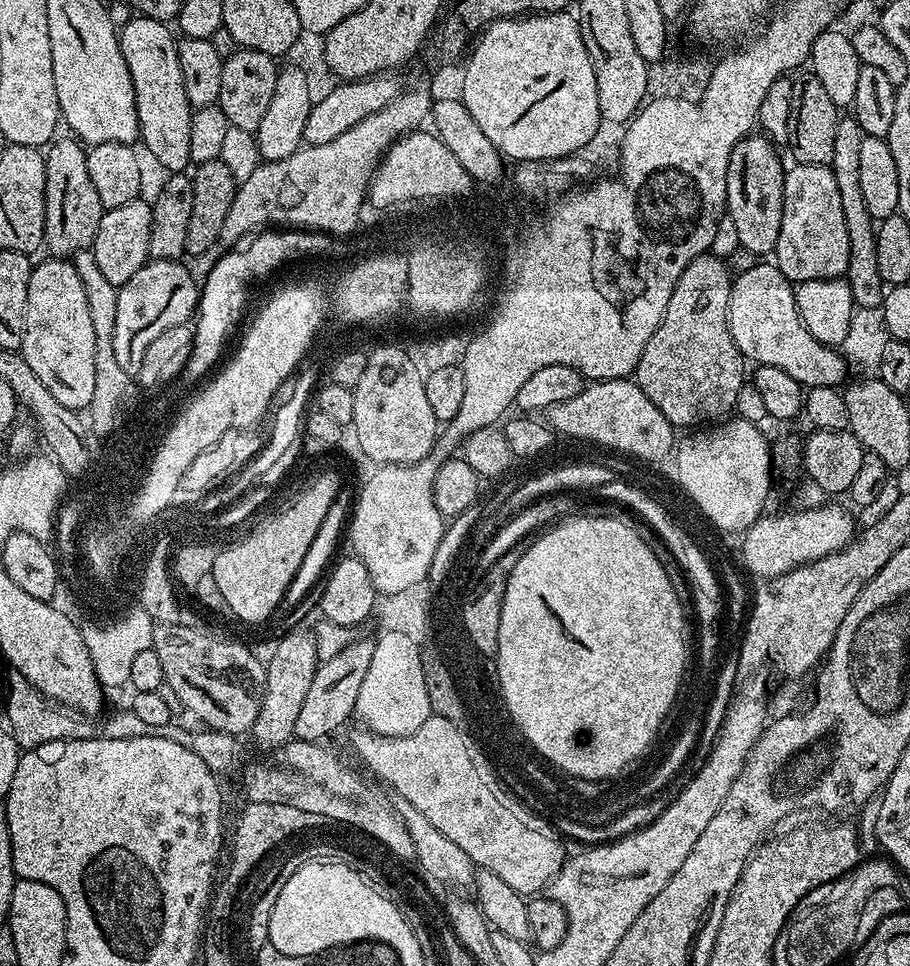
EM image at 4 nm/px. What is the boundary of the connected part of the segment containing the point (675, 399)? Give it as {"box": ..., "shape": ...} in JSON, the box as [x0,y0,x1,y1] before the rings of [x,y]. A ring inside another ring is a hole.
{"box":[634,254,746,430],"shape":[[[705,254],[694,258],[694,262],[682,270],[682,278],[678,278],[678,286],[674,286],[674,294],[670,294],[670,306],[666,306],[662,322],[658,330],[654,330],[650,342],[646,342],[646,350],[642,350],[642,358],[634,373],[636,385],[677,429],[688,430],[727,417],[736,407],[738,394],[746,387],[746,360],[740,355],[728,325],[733,279],[732,272],[721,257]]]}

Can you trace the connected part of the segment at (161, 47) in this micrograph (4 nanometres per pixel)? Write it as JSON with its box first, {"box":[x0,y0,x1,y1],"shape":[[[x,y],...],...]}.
{"box":[118,14,194,174],"shape":[[[136,14],[124,28],[119,29],[118,35],[122,58],[126,58],[126,66],[130,70],[130,78],[134,82],[134,98],[140,123],[142,148],[154,154],[170,174],[180,174],[187,169],[184,167],[192,164],[190,122],[194,109],[192,103],[186,98],[186,89],[182,87],[182,66],[178,66],[178,50],[176,49],[178,40],[174,32],[174,37],[172,37],[171,31],[173,32],[173,29],[163,20]]]}

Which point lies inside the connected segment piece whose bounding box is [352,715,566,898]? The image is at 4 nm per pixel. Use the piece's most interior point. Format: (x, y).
(433, 769)

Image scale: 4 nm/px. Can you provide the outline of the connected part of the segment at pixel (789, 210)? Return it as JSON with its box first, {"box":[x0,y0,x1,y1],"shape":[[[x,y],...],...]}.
{"box":[774,163,850,282],"shape":[[[793,163],[784,173],[784,209],[782,210],[782,230],[778,230],[778,246],[774,253],[774,263],[780,273],[788,280],[799,282],[802,280],[835,280],[843,277],[848,271],[850,262],[850,238],[846,238],[846,218],[842,218],[842,198],[838,198],[838,182],[834,182],[831,167],[823,164]]]}

